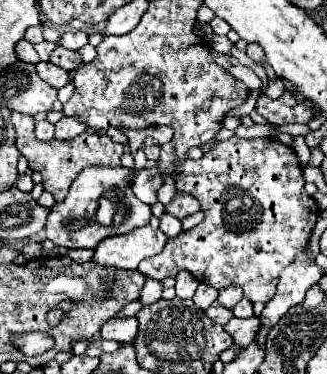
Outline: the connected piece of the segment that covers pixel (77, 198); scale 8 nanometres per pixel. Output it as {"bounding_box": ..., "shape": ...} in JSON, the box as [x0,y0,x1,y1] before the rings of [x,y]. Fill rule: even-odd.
{"bounding_box":[45,167,151,249],"shape":[[[85,167],[85,171],[81,171],[79,179],[73,181],[73,187],[69,189],[65,201],[53,205],[47,225],[45,225],[45,237],[49,241],[53,241],[55,245],[61,245],[67,249],[79,249],[79,247],[93,249],[93,247],[97,247],[97,243],[101,239],[105,239],[109,235],[121,235],[135,227],[147,225],[151,219],[151,207],[141,203],[133,195],[129,173],[131,173],[131,169],[127,169],[127,167]],[[99,199],[109,199],[117,209],[113,223],[107,227],[99,225],[95,221]]]}

